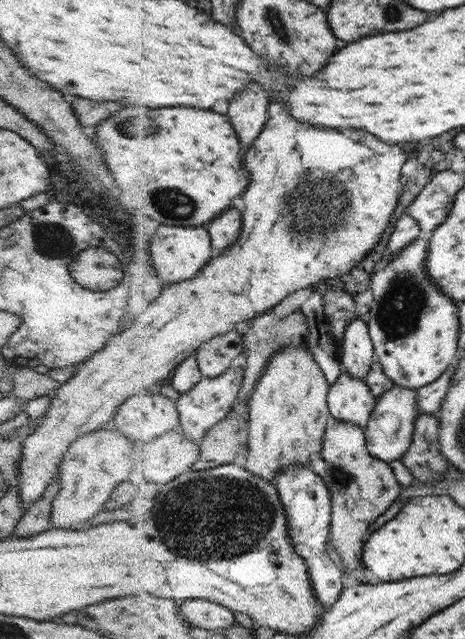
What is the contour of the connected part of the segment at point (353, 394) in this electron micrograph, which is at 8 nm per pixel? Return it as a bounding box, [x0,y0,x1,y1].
[329,371,379,429]

